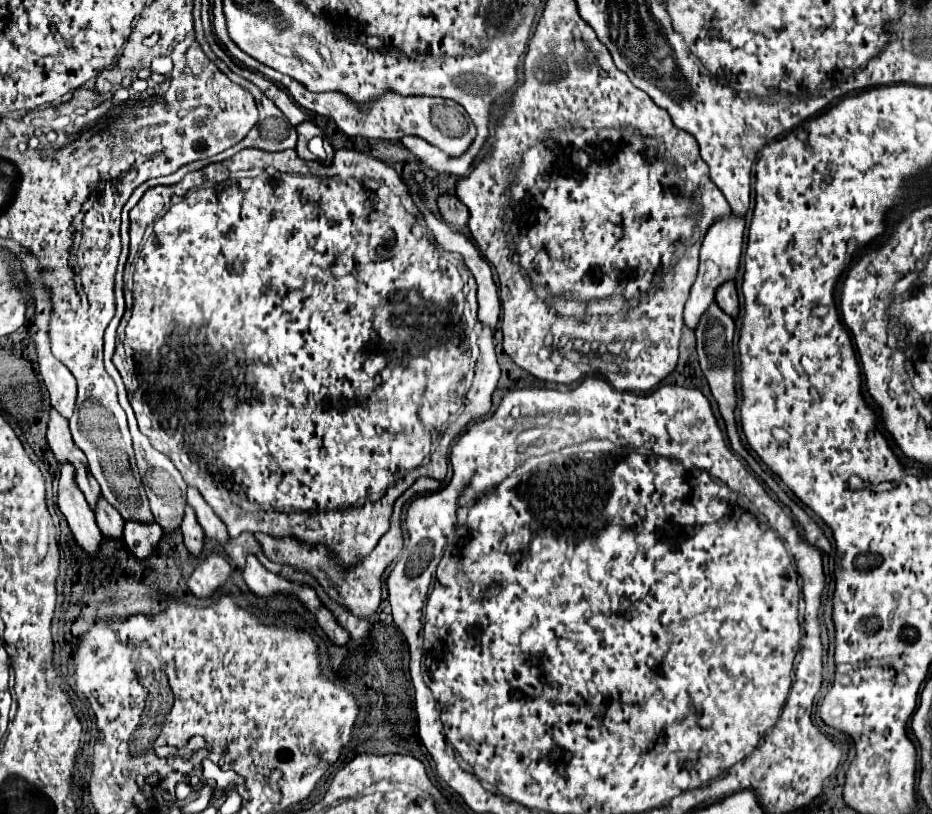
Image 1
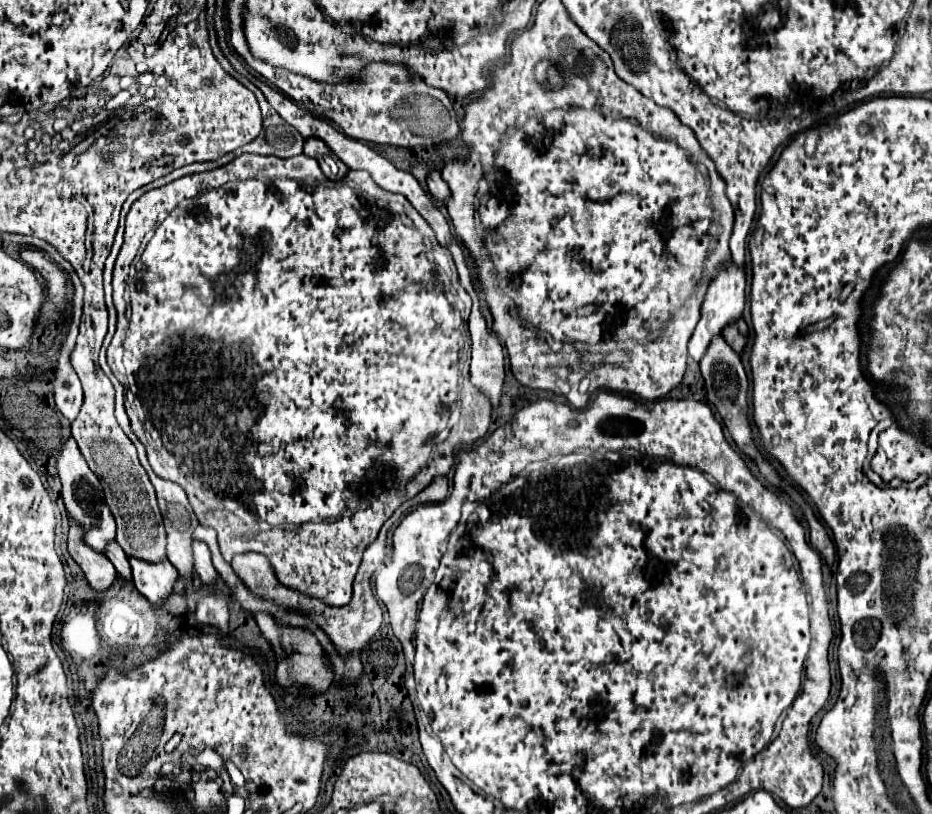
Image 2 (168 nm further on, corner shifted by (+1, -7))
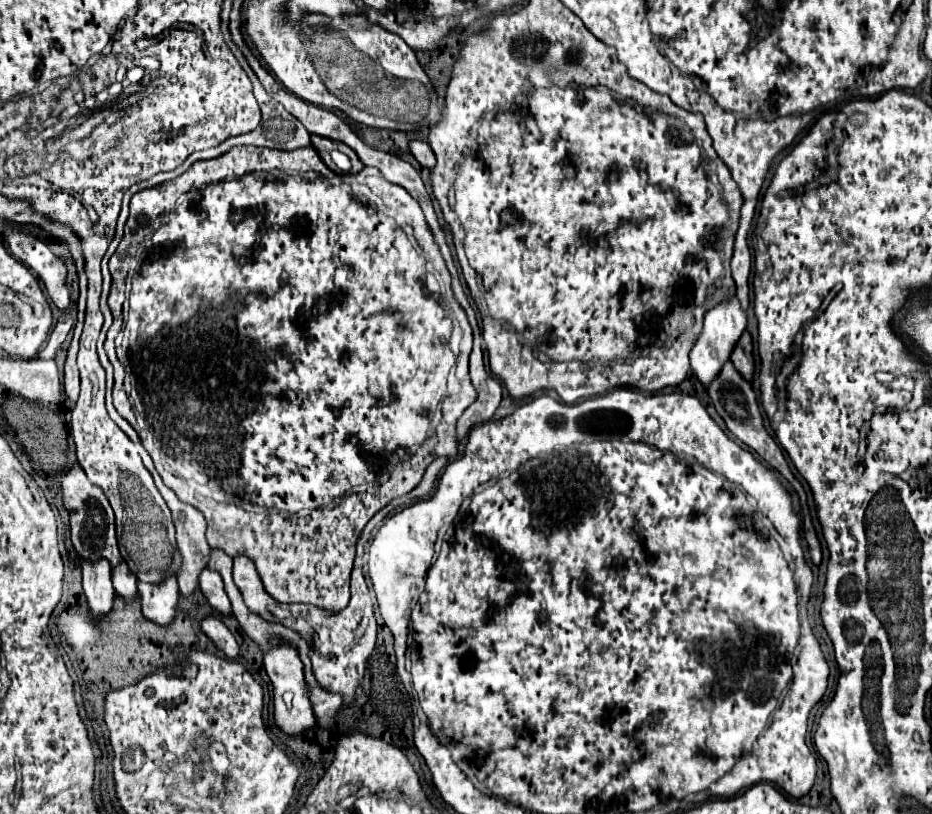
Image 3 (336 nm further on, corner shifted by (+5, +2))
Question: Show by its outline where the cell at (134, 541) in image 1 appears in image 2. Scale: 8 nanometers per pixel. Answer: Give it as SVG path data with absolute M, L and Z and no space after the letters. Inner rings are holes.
M129 557L129 563L133 569L133 583L137 591L143 593L151 603L163 601L173 591L173 583L179 573L167 559L151 563L137 557Z

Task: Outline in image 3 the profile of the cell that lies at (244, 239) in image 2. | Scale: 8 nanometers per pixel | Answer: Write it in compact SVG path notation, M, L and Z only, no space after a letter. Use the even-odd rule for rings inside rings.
M235 146L231 148L227 154L213 158L213 160L201 160L195 162L186 172L181 176L165 182L161 186L143 190L139 194L134 194L130 201L130 212L124 228L124 235L118 245L116 252L109 260L109 270L112 276L112 285L108 296L108 305L113 315L113 324L107 332L106 340L104 342L104 349L107 353L109 361L114 369L114 386L113 386L113 404L117 412L135 428L135 432L139 434L145 450L149 450L149 456L153 458L155 470L159 472L159 476L163 478L165 486L169 486L177 498L181 502L187 502L195 508L201 510L201 514L207 520L207 542L211 548L223 550L229 556L247 556L249 560L253 560L259 578L267 590L267 594L277 600L277 602L285 602L285 604L311 604L317 606L329 614L341 612L347 604L349 604L349 576L351 576L351 568L353 568L353 558L355 558L355 542L363 530L363 526L381 510L385 508L391 500L411 492L425 468L427 468L427 450L455 450L457 456L457 438L455 438L455 422L457 418L463 414L463 410L467 406L471 406L477 398L475 388L469 380L469 352L472 350L473 336L471 326L465 316L465 311L454 298L454 293L451 287L451 275L446 267L446 264L441 256L433 236L429 232L429 226L423 218L421 208L417 206L417 202L409 196L409 192L397 184L391 184L383 178L383 174L377 168L365 166L359 174L333 174L325 165L318 152L315 152L313 146L307 148L297 148L291 152L285 150L275 150L275 148L255 148L255 146ZM293 158L293 160L291 160ZM377 198L377 200L375 200ZM191 202L191 203L190 203ZM175 208L175 210L173 210ZM375 208L381 210L377 210ZM173 210L173 212L171 212ZM169 212L169 214L167 214ZM385 214L391 214L385 216ZM335 216L335 218L333 218ZM395 218L395 220L393 220ZM397 226L403 228L399 228ZM144 227L151 228L151 232L145 235ZM147 247L147 258L141 259L142 253ZM421 248L421 250L419 250ZM141 265L141 268L138 267ZM137 273L137 276L134 276ZM133 278L133 279L132 279ZM431 294L431 295L427 295ZM437 297L437 298L436 298ZM124 317L124 318L123 318ZM333 318L335 318L335 326L333 326ZM461 322L461 324L459 324ZM447 396L447 398L445 398ZM445 398L445 400L443 400ZM287 416L287 426L283 426L281 430L281 418ZM423 444L423 446L421 446ZM403 456L403 458L401 458ZM401 458L401 460L399 460ZM399 464L399 466L397 466Z

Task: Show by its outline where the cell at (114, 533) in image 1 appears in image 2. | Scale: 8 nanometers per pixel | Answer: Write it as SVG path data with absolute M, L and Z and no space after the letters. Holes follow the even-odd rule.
M113 539L113 543L109 543L109 545L107 545L105 555L111 559L111 563L115 565L117 573L119 573L121 577L125 577L125 579L129 579L129 581L131 581L131 567L129 567L127 555L125 555L125 551L117 545L117 541L115 541L115 539Z

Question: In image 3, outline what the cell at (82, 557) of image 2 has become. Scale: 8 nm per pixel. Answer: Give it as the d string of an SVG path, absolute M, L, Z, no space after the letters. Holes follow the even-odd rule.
M99 560L97 564L83 562L83 592L87 596L89 612L95 620L111 612L115 590L111 584L111 566L107 560Z

